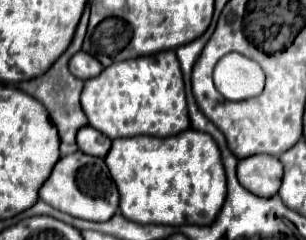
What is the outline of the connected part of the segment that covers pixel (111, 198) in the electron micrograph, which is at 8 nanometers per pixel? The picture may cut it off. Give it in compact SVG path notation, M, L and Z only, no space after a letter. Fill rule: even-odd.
M82 153L62 157L48 181L40 189L40 199L54 209L68 213L86 221L108 221L118 211L118 189L110 177L110 171L104 159L88 157Z

